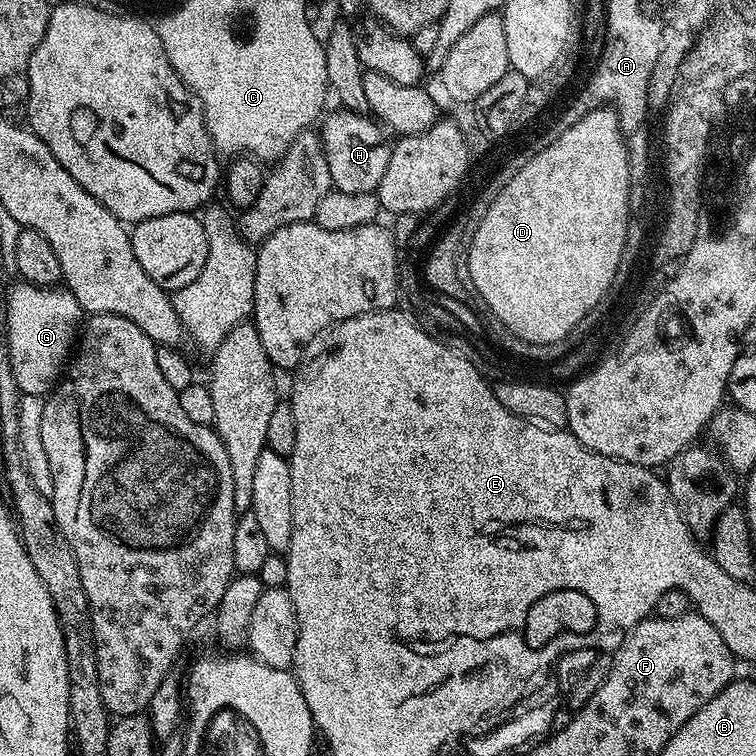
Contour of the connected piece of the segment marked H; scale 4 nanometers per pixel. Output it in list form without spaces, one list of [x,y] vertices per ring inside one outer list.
[[[329,111],[323,117],[324,125],[322,120],[318,128],[320,141],[324,143],[326,166],[330,166],[332,187],[346,194],[375,192],[382,182],[382,174],[386,174],[386,162],[390,162],[392,153],[392,144],[384,137],[385,129],[363,113],[335,111]]]

